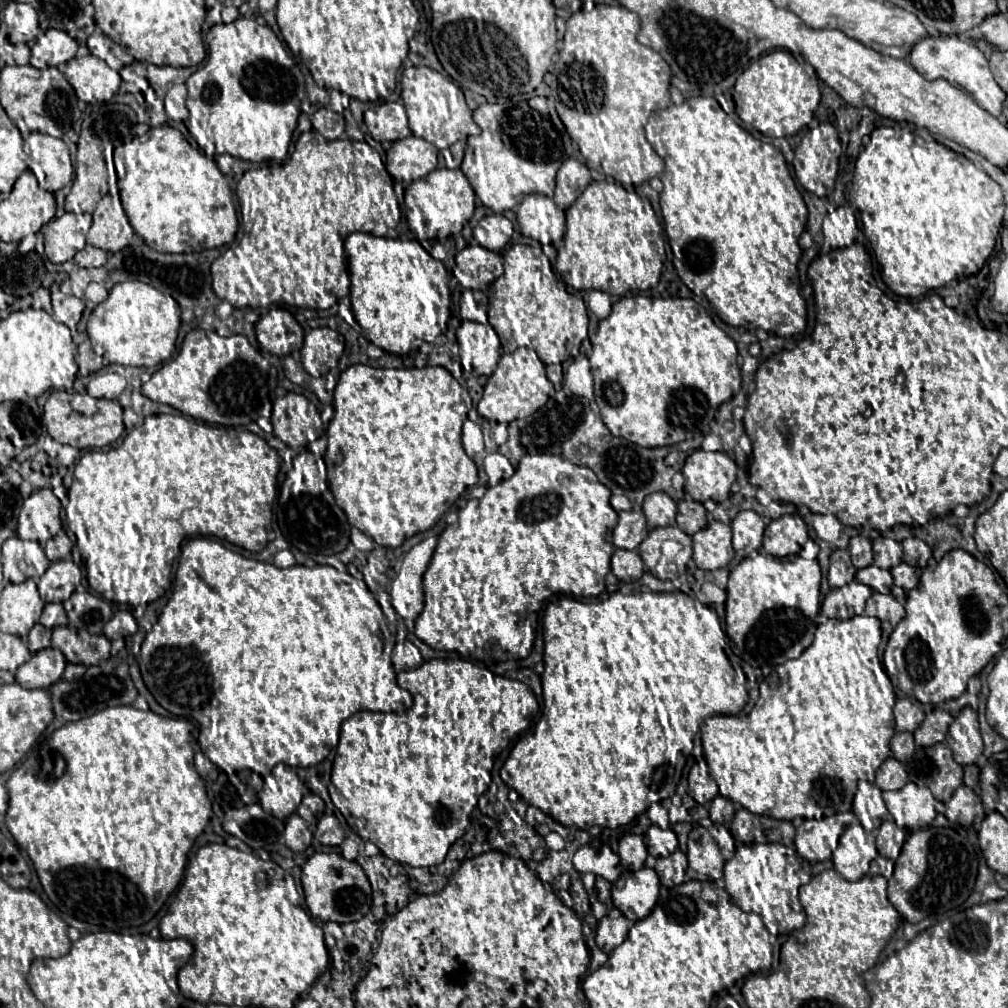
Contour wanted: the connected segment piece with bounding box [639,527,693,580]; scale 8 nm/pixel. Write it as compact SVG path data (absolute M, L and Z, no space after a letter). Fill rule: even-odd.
M657 527L657 529L653 529L653 531L651 531L651 533L649 533L649 535L647 535L647 539L645 539L645 541L643 541L643 543L641 543L641 545L639 545L639 555L641 555L641 559L643 559L643 563L645 563L645 565L647 565L647 569L649 569L649 571L651 571L651 573L655 573L656 567L658 566L658 563L659 563L659 567L657 567L657 570L659 570L659 576L656 576L657 578L662 579L662 580L666 580L666 579L673 580L679 574L681 574L681 573L683 573L683 571L685 571L685 567L687 567L687 561L689 561L689 559L691 559L691 555L693 555L693 541L691 541L691 537L689 537L689 535L687 535L687 533L683 533L683 531L681 531L681 529L679 529L679 527ZM665 539L673 539L673 541L679 541L679 543L681 543L681 545L683 545L683 551L681 551L681 553L679 553L679 555L677 555L677 557L675 557L675 565L677 565L677 573L671 573L671 571L665 571L665 569L663 569L663 567L661 567L661 563L659 563L659 561L661 561L661 543L663 543L663 541L665 541Z

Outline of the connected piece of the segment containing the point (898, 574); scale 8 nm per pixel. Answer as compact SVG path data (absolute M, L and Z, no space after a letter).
M901 563L891 569L891 575L895 579L897 587L903 587L905 591L911 591L919 583L919 571L907 563Z

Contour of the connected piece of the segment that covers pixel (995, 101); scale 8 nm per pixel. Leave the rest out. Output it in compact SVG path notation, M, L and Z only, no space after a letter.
M927 35L927 37L923 37L921 41L917 41L917 43L911 47L911 51L909 51L909 55L907 55L907 61L909 61L925 79L933 81L933 79L941 79L941 77L943 77L943 79L947 79L951 85L965 89L981 109L989 111L989 113L995 115L995 117L1001 115L1001 105L1003 105L1003 101L1005 101L1005 93L1003 93L1001 87L995 83L995 79L993 79L993 75L991 75L991 69L989 69L989 61L985 59L985 55L983 55L973 43L961 41L961 39L955 37L955 35L951 35L951 37L947 37L947 35L937 35L937 37L935 37L935 35Z

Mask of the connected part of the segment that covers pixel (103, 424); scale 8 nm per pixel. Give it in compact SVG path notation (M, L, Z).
M53 391L43 407L43 425L47 433L65 445L75 449L95 449L113 443L123 435L123 407L111 399L95 399L91 395Z

